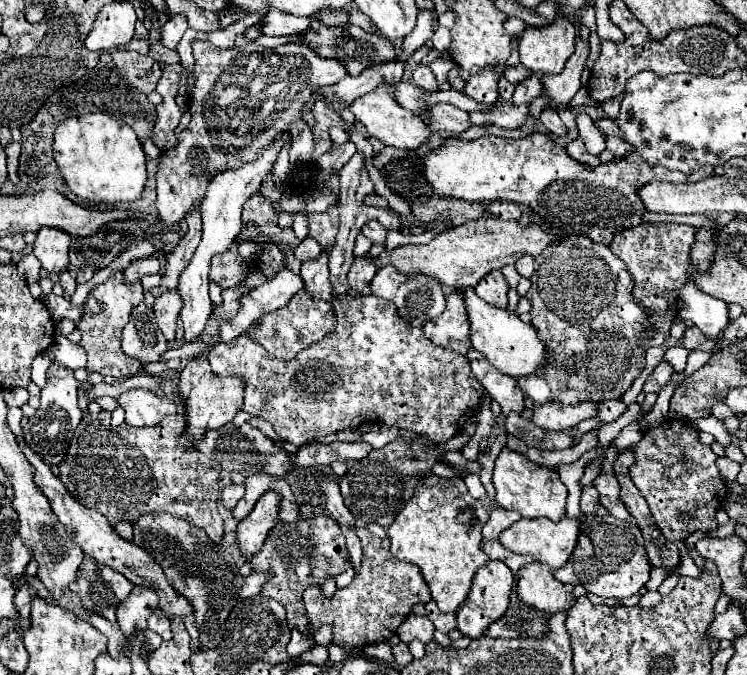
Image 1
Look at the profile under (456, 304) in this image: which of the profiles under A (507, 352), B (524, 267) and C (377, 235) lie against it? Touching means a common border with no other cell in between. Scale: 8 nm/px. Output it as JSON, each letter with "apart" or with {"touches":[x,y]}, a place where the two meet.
{"A":{"touches":[468,317]},"B":"apart","C":"apart"}

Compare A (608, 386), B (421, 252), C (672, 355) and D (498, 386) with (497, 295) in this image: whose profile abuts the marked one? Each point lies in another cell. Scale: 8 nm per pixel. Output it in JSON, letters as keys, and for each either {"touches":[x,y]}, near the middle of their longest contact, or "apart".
{"A":"apart","B":{"touches":[486,275]},"C":"apart","D":"apart"}

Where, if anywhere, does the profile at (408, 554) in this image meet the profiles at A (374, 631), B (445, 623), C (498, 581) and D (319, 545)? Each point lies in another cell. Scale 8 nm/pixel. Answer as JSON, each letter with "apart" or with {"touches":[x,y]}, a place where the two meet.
{"A":{"touches":[411,563]},"B":{"touches":[440,609]},"C":{"touches":[471,585]},"D":"apart"}

